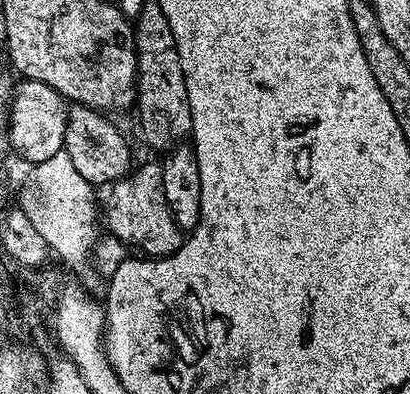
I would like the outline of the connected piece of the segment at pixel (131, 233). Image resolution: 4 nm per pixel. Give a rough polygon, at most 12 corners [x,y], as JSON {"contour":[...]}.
{"contour":[[155,174],[128,199],[127,178],[111,184],[102,223],[148,257],[184,244]]}

